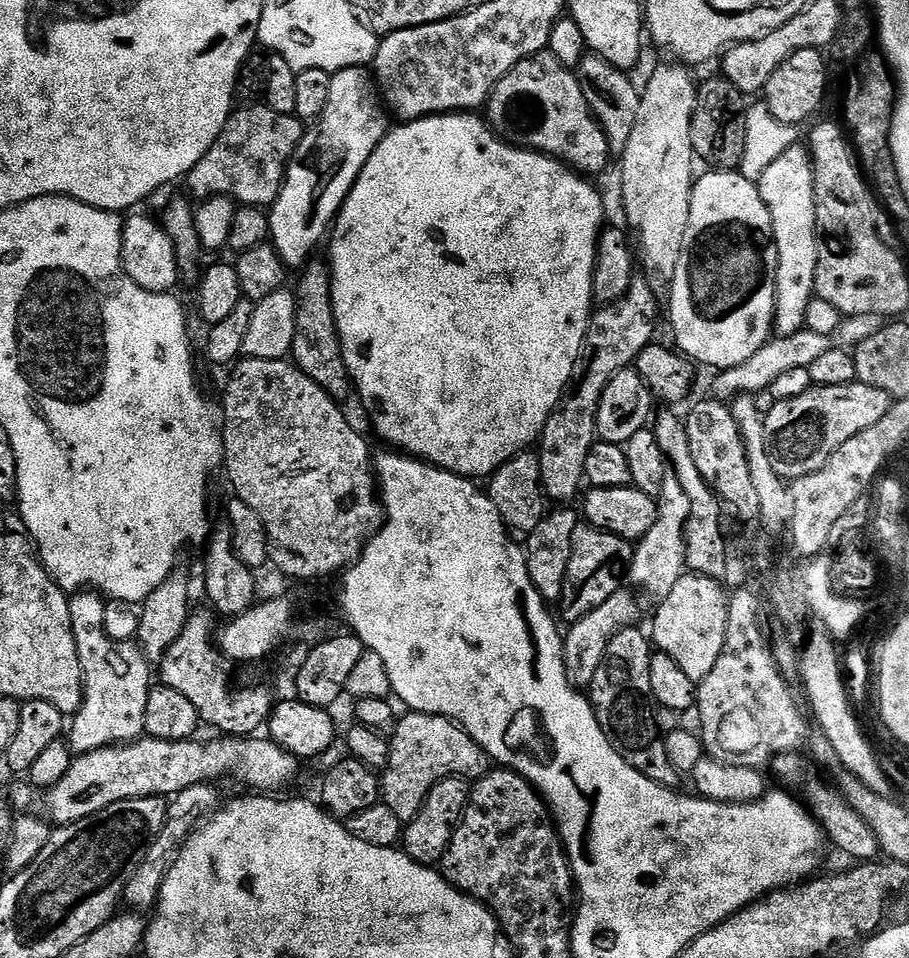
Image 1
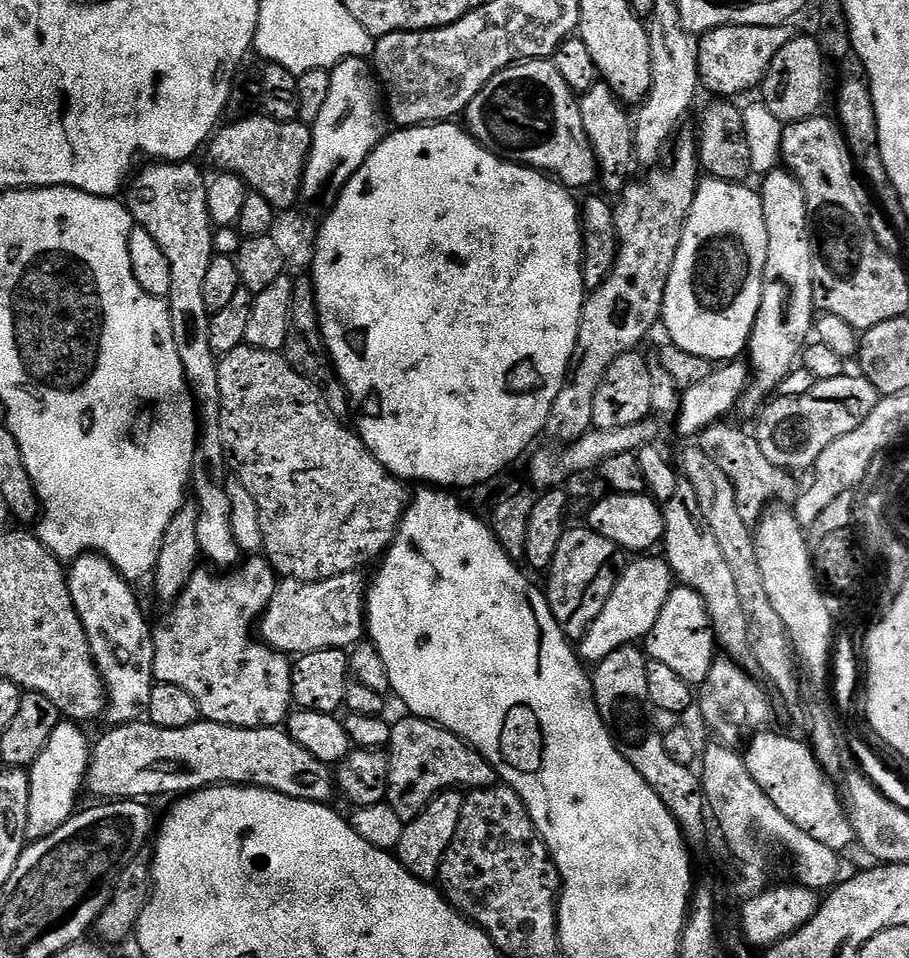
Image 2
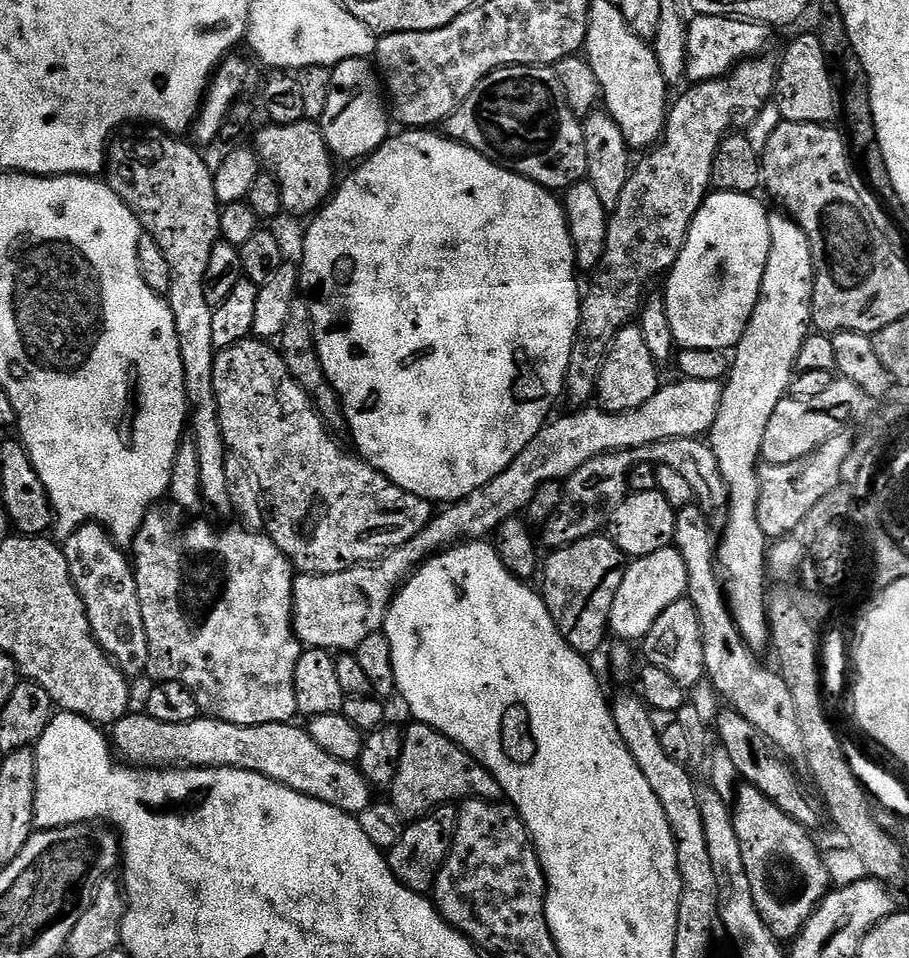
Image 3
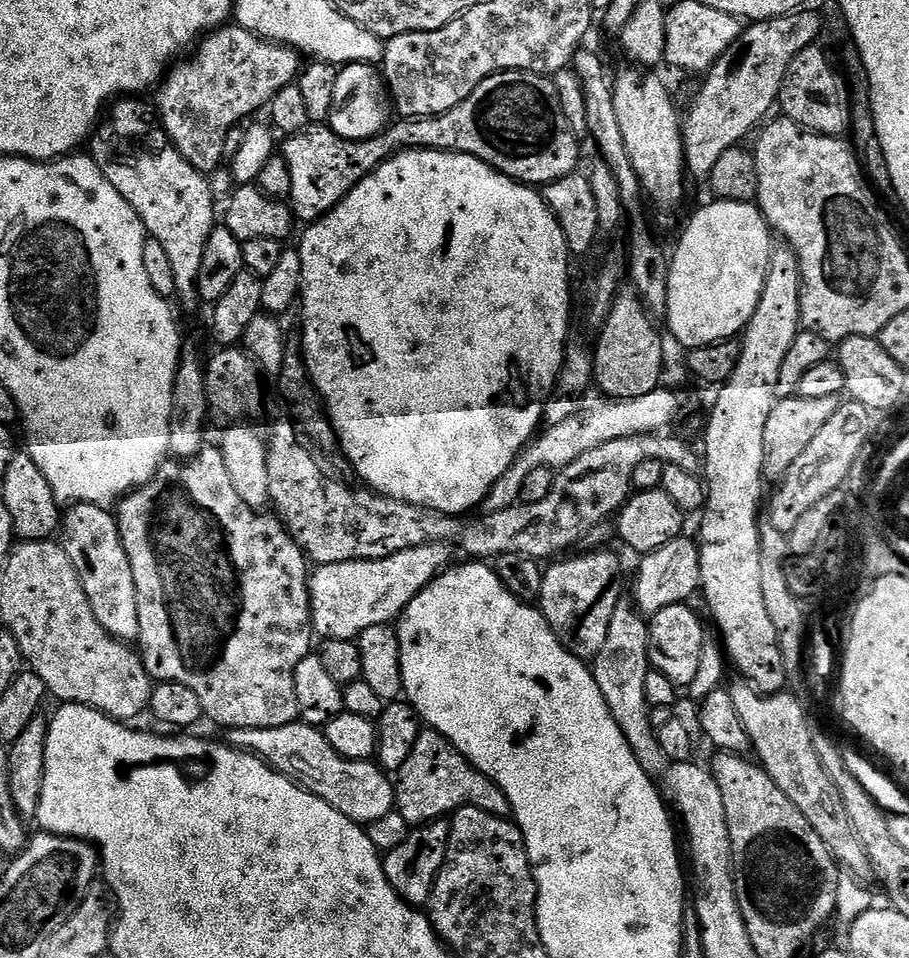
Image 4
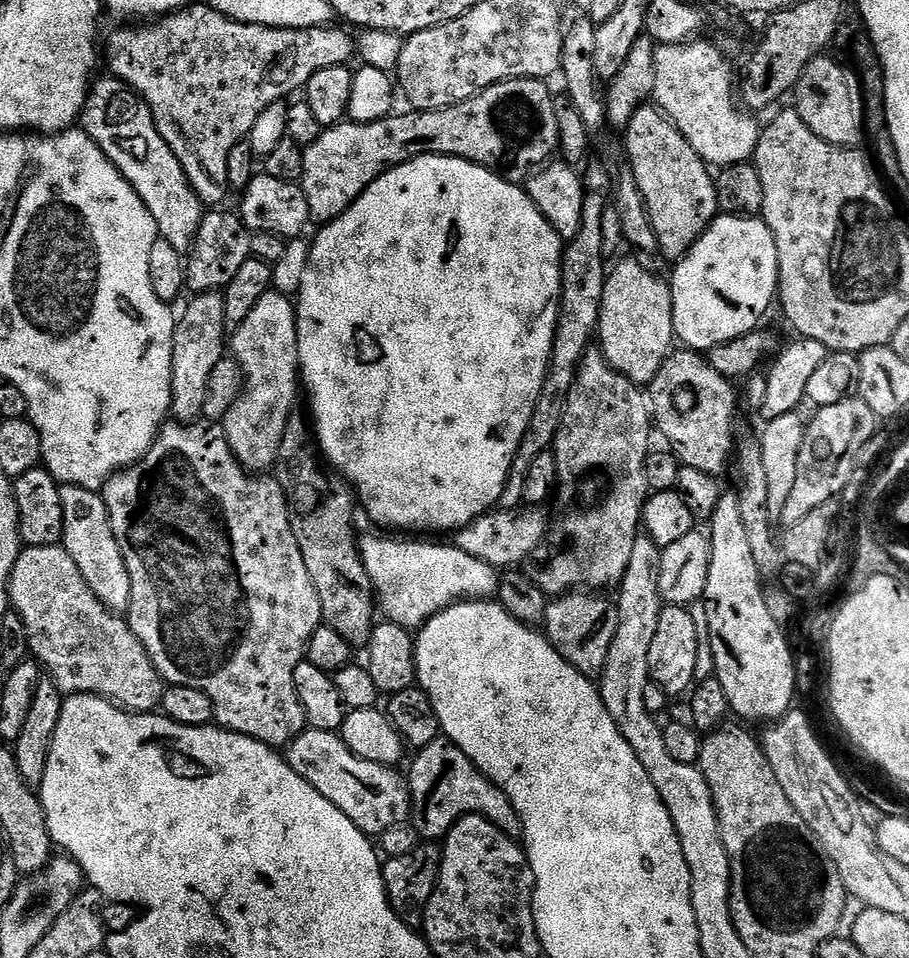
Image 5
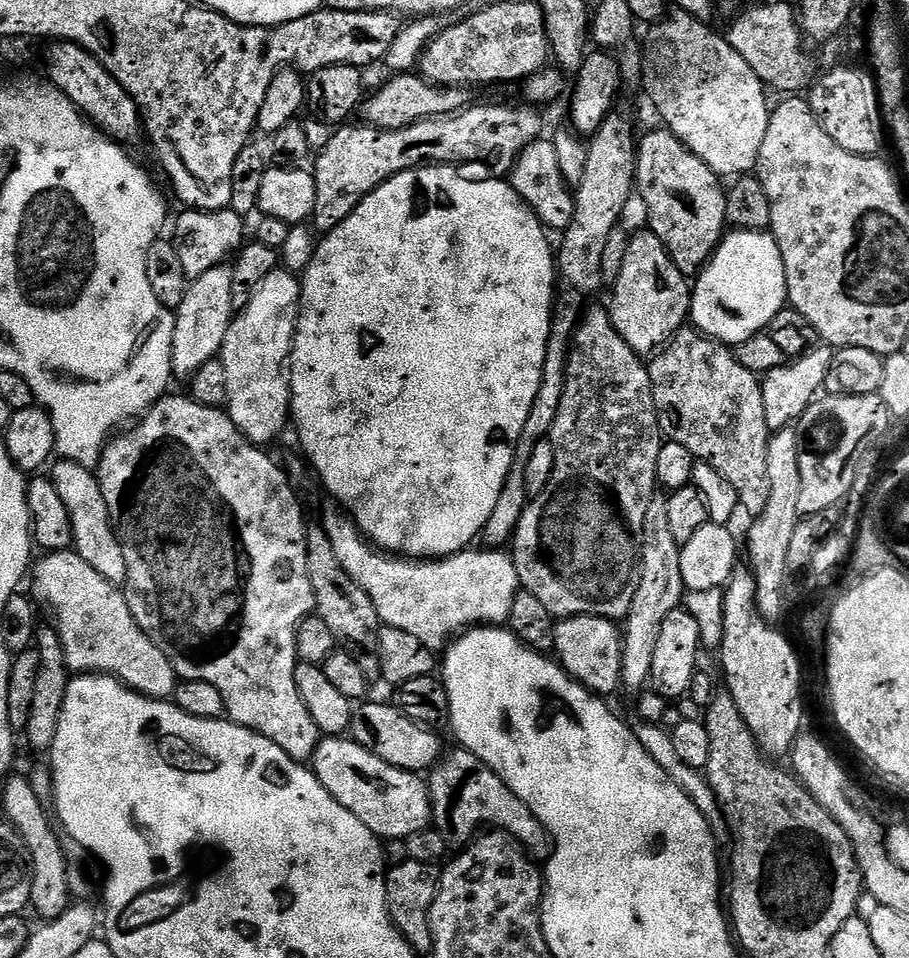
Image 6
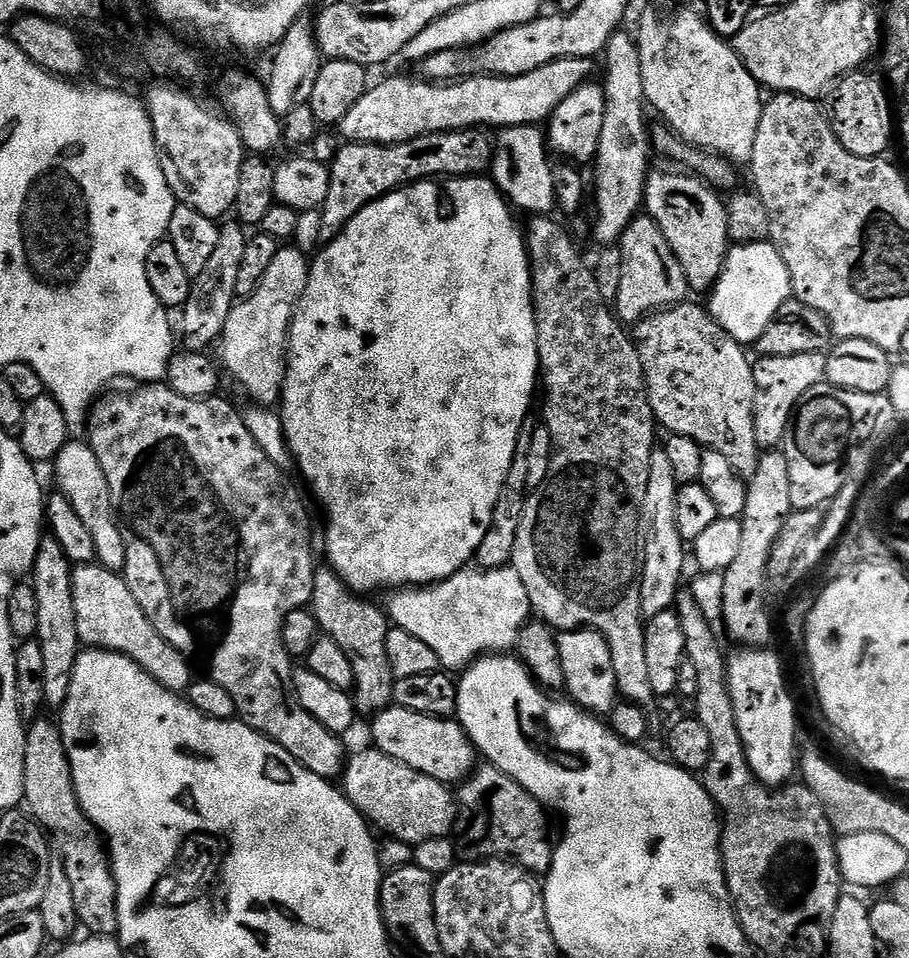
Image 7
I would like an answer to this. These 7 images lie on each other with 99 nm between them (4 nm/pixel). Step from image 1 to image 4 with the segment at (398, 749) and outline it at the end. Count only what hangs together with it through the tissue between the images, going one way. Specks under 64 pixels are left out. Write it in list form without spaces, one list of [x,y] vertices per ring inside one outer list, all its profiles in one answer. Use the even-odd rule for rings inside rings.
[[[431,730],[421,731],[418,742],[414,742],[414,750],[410,750],[410,758],[406,758],[399,772],[395,773],[394,787],[395,811],[400,812],[410,826],[451,817],[453,812],[466,804],[495,816],[512,816],[512,807],[504,791],[493,780],[486,778],[486,774],[472,767],[445,736]]]

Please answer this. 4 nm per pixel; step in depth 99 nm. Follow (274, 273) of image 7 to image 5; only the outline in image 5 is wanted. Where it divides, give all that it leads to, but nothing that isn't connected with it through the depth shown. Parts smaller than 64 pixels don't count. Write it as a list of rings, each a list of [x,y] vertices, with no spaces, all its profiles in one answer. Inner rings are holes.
[[[275,290],[268,291],[246,317],[246,322],[242,322],[231,333],[230,352],[240,365],[242,384],[246,390],[241,391],[240,399],[230,406],[224,416],[224,433],[230,450],[239,458],[241,466],[253,474],[264,474],[276,463],[278,446],[282,446],[282,434],[286,434],[288,420],[294,414],[295,408],[292,407],[296,404],[300,359],[296,349],[296,305],[293,297]]]

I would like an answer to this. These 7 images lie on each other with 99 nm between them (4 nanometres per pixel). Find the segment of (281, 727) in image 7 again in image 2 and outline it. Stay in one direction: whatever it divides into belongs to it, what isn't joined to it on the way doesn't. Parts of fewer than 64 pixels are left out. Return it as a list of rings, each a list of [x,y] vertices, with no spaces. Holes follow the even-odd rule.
[[[260,554],[249,555],[239,566],[223,574],[216,570],[207,571],[196,570],[193,573],[183,594],[169,607],[172,609],[168,617],[160,625],[155,625],[152,634],[153,677],[161,684],[182,686],[182,690],[198,702],[201,717],[215,724],[229,724],[235,728],[281,727],[294,708],[293,661],[285,653],[269,648],[254,635],[254,625],[264,615],[276,593],[278,574],[269,560]]]

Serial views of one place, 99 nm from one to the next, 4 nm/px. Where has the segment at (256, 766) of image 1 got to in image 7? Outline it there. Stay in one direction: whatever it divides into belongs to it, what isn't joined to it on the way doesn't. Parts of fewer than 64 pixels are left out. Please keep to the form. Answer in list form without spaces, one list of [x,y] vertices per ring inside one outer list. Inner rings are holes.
[[[375,750],[356,752],[342,768],[342,791],[369,825],[389,832],[407,846],[426,838],[447,836],[456,822],[456,802],[451,787]],[[377,824],[377,825],[376,825]]]

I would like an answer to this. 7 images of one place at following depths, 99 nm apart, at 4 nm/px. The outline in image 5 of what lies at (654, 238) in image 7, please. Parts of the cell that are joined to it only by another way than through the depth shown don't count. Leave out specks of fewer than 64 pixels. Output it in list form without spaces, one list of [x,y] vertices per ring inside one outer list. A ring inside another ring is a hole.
[[[624,260],[613,272],[611,269],[604,282],[598,329],[598,344],[608,364],[636,384],[651,385],[675,340],[671,283],[655,276],[640,260]]]

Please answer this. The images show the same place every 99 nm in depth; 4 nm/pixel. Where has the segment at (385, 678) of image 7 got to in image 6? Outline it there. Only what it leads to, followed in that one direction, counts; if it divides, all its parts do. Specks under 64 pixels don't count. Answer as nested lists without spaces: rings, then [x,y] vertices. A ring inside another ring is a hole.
[[[308,528],[308,553],[306,554],[306,570],[310,574],[310,586],[314,586],[316,599],[315,615],[322,617],[334,630],[337,641],[349,640],[352,644],[371,645],[374,634],[379,633],[382,625],[378,610],[374,610],[374,602],[370,602],[370,594],[342,570],[341,563],[334,555],[334,546],[330,546],[330,538],[326,538],[323,528]]]

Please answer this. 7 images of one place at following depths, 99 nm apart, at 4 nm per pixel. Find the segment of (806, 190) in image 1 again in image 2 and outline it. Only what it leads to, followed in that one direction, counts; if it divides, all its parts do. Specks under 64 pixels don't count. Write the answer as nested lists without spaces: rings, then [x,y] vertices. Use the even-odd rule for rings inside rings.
[[[787,170],[769,172],[761,184],[758,195],[766,218],[768,253],[762,306],[746,349],[752,381],[743,399],[745,405],[757,406],[763,405],[779,389],[782,378],[797,367],[814,332],[814,237],[806,194],[798,178]]]

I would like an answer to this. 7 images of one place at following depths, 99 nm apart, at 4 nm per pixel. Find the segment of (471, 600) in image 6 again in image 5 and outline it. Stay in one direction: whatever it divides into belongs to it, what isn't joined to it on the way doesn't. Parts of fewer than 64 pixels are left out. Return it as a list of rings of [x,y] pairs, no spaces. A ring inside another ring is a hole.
[[[391,535],[364,536],[358,540],[360,556],[364,560],[364,569],[370,578],[375,595],[378,597],[378,608],[384,612],[393,624],[401,624],[403,628],[416,630],[425,620],[437,616],[443,608],[452,604],[459,604],[462,600],[478,600],[492,598],[498,592],[498,572],[486,562],[478,558],[470,558],[462,549],[448,544],[419,544],[416,538],[400,538],[404,540],[391,540]]]

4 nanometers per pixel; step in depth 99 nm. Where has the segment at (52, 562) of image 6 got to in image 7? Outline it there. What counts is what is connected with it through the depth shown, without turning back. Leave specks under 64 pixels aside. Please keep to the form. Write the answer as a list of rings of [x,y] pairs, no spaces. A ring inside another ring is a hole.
[[[96,562],[73,567],[72,601],[81,645],[120,652],[138,662],[138,666],[142,666],[146,674],[150,674],[162,686],[166,686],[166,690],[187,693],[188,685],[194,679],[191,668],[193,665],[189,657],[170,646],[170,642],[166,642],[166,638],[162,638],[162,634],[154,630],[150,618],[146,618],[146,610],[138,606],[121,573],[102,568]]]

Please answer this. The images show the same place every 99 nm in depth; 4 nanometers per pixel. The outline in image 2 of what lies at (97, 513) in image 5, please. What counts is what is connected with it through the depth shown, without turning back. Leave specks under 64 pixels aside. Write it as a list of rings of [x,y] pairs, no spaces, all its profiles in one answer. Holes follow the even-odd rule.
[[[83,552],[71,561],[68,589],[74,610],[86,630],[94,662],[108,694],[109,725],[134,724],[147,713],[154,683],[153,629],[140,609],[133,585],[99,552]]]

